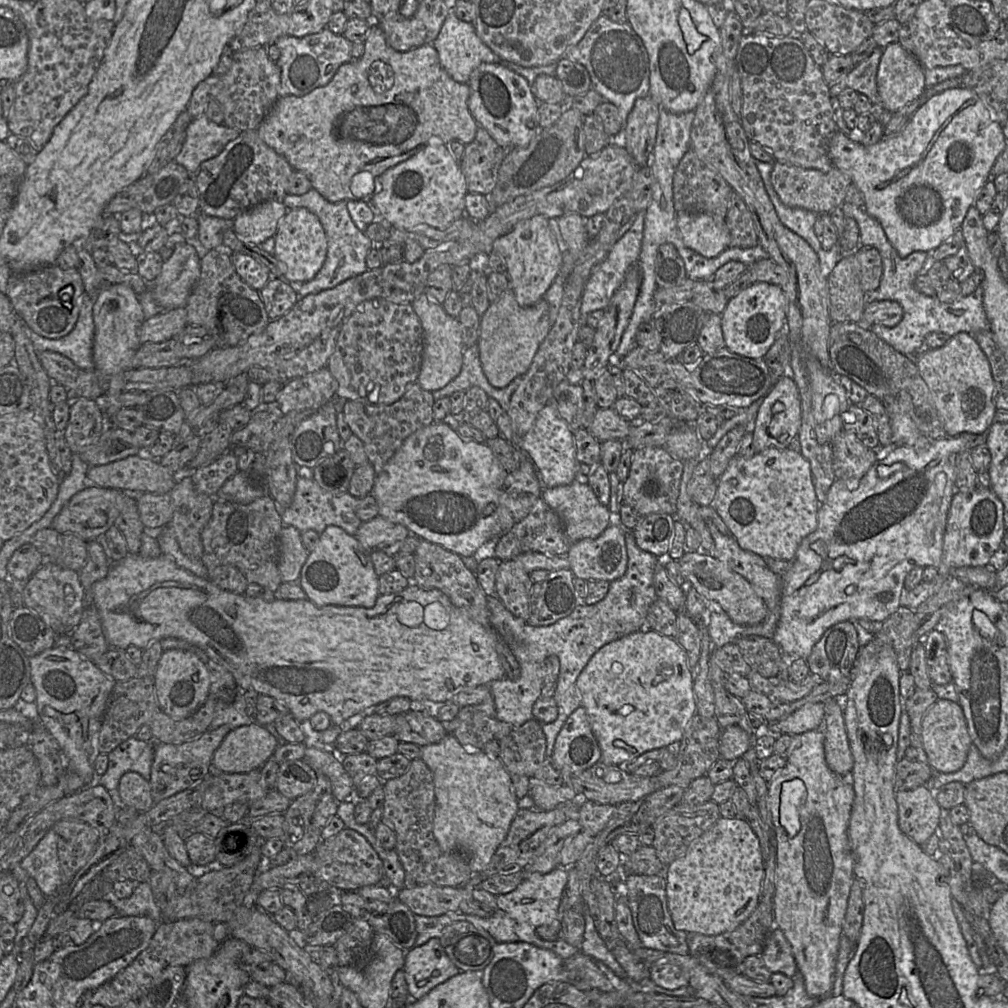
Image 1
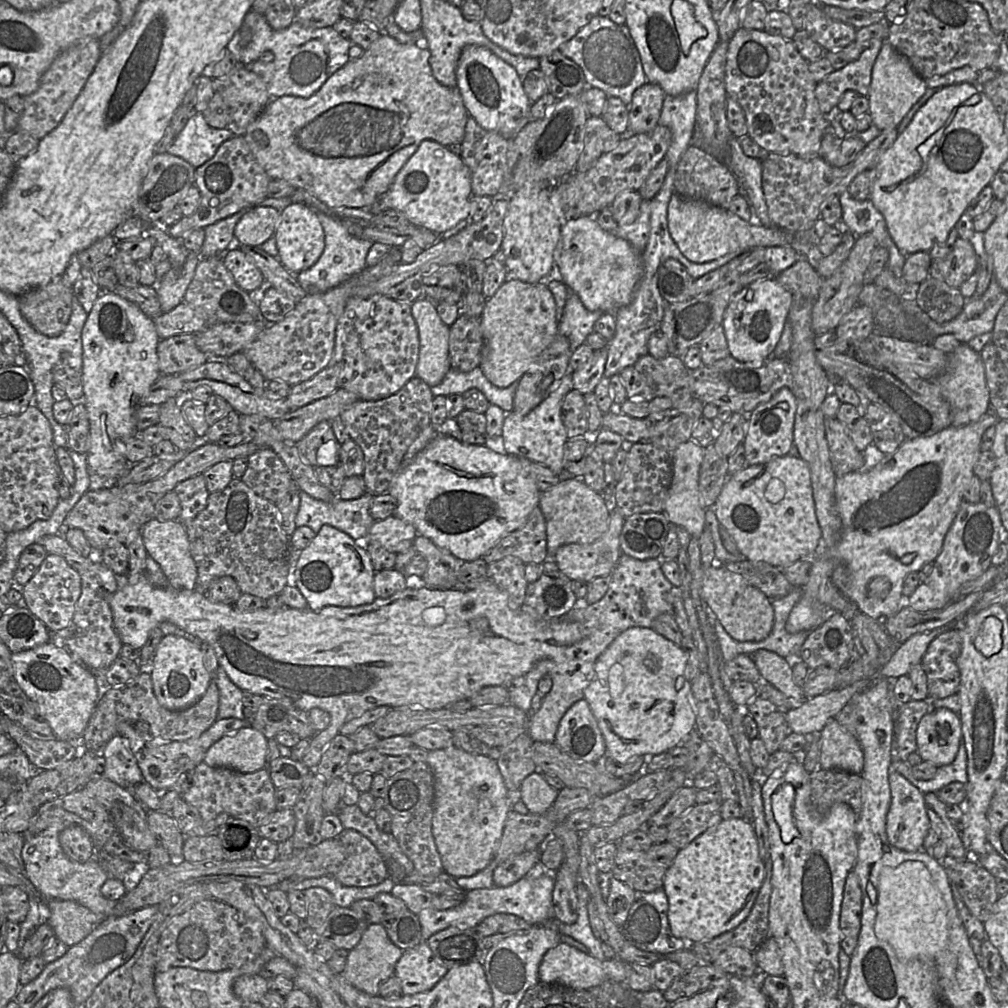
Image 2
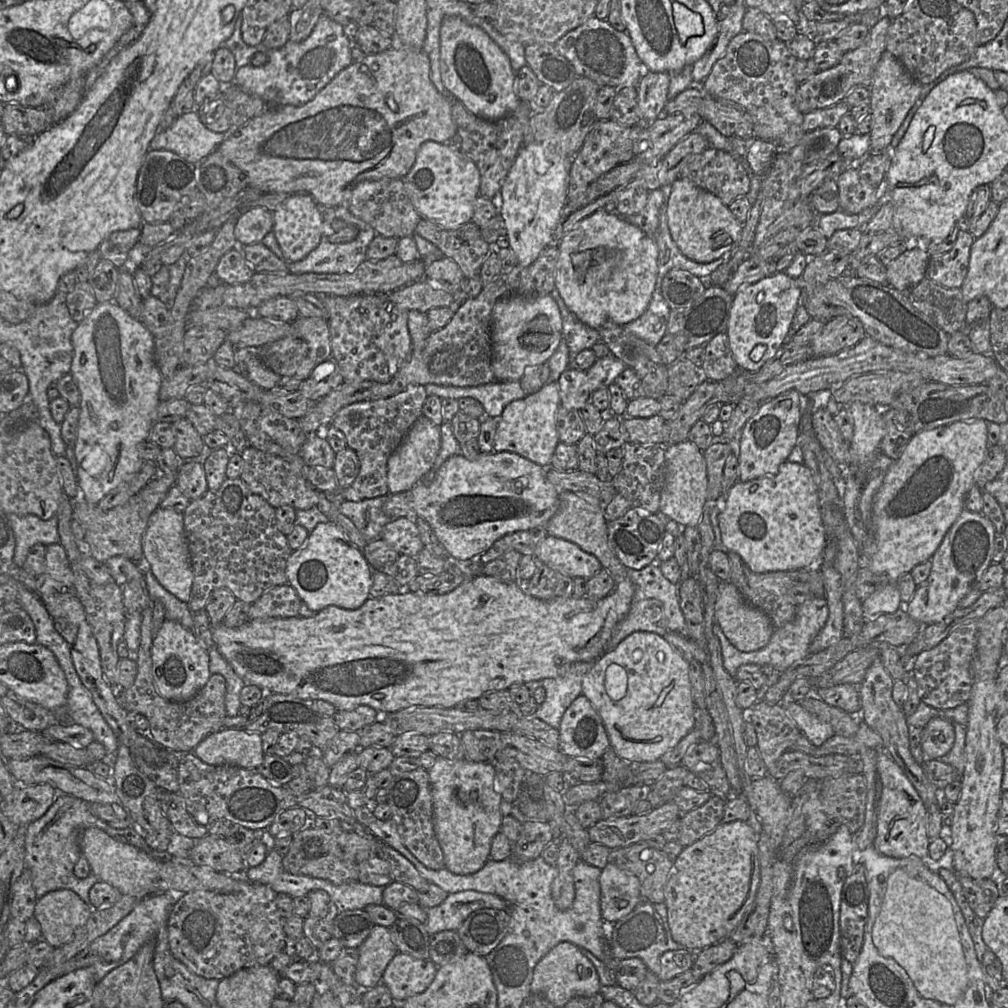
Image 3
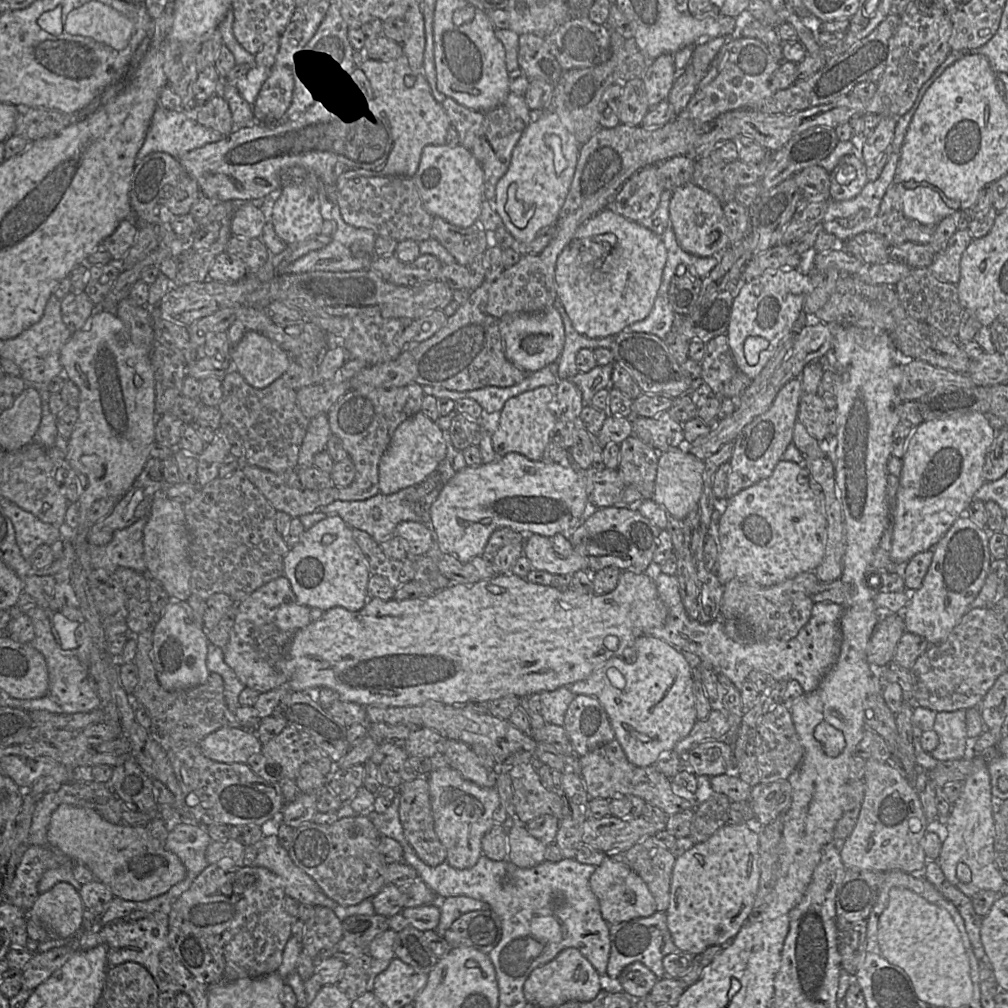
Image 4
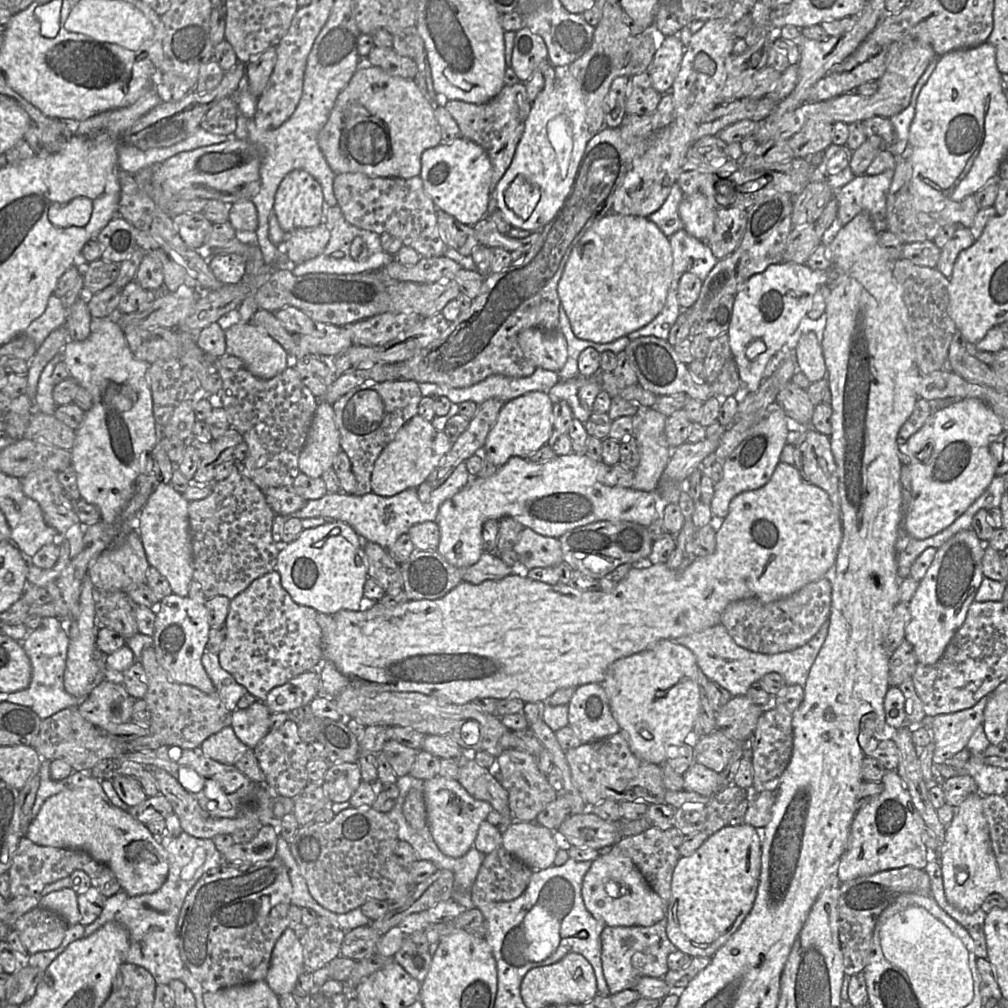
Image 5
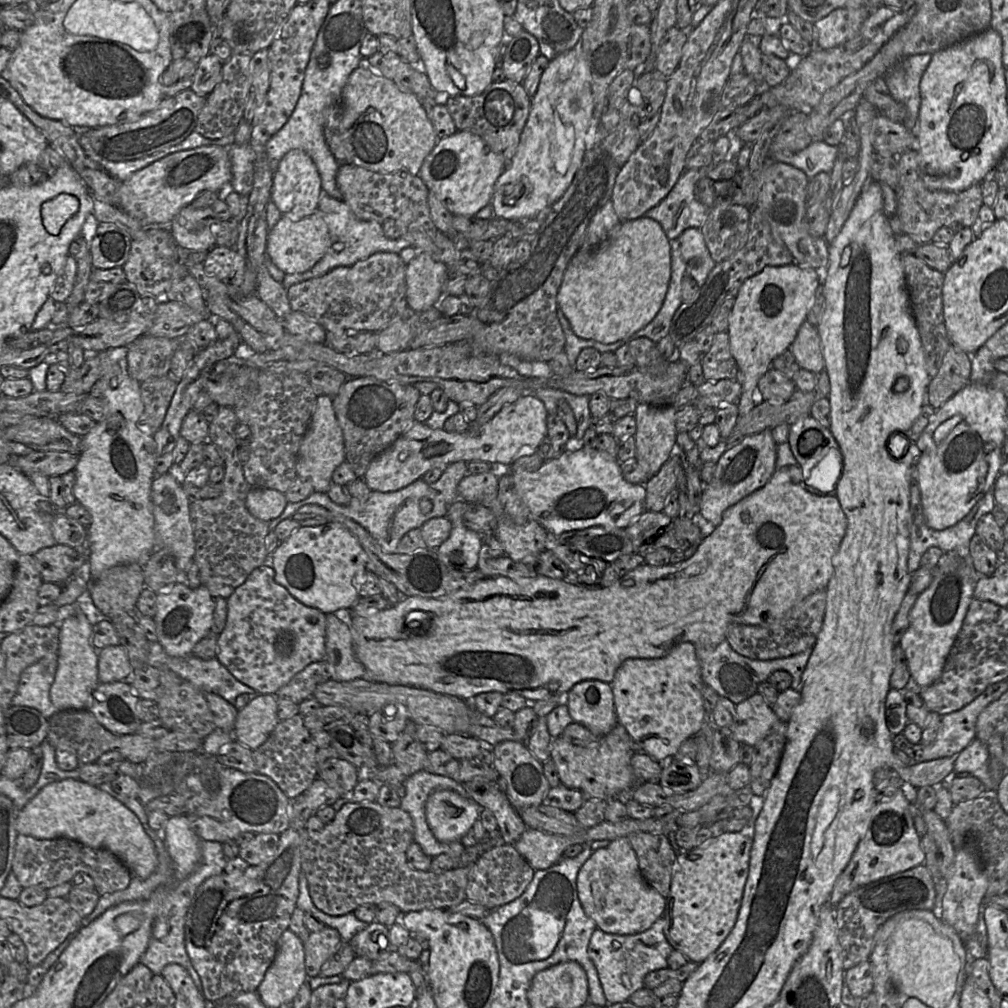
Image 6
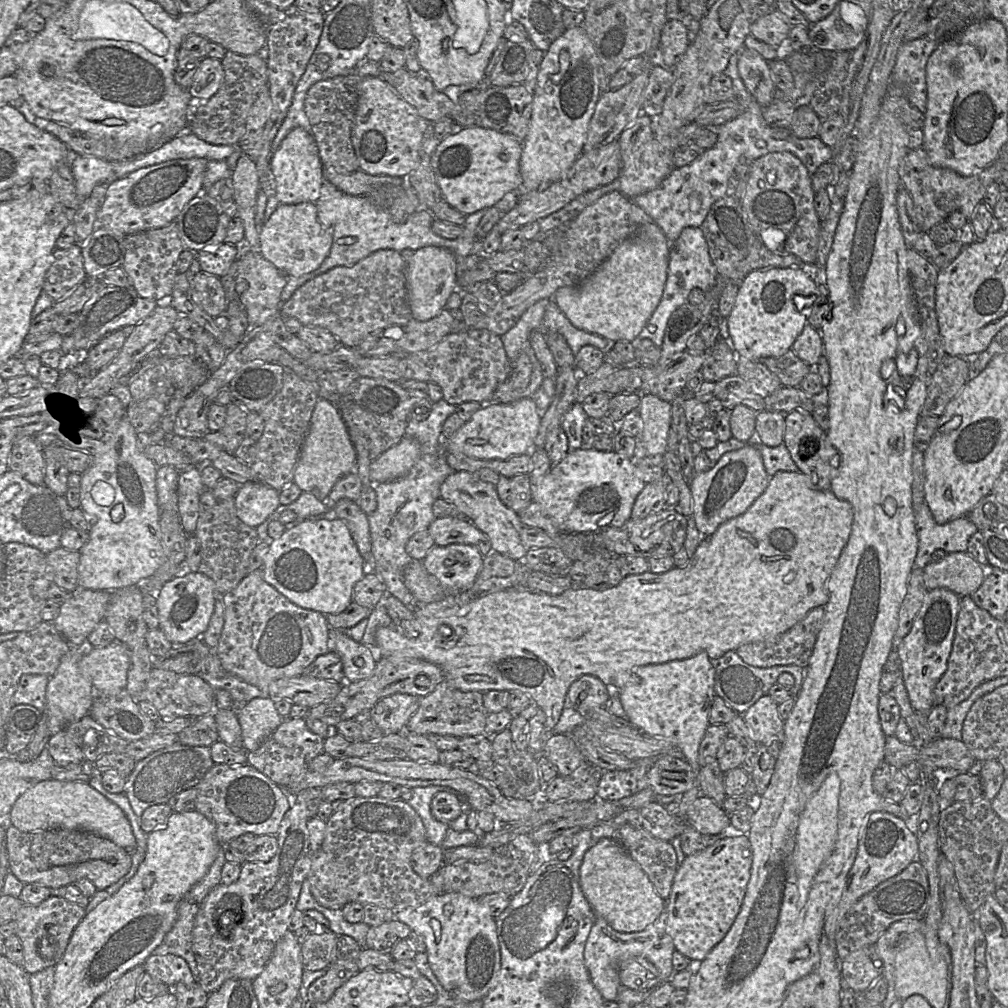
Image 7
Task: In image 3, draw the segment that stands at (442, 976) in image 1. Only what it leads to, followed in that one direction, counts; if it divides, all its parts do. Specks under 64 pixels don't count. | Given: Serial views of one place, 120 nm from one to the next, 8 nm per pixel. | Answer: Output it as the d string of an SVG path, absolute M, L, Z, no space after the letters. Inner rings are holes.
M398 952L387 965L381 982L391 992L395 1003L424 992L432 983L438 966L431 959L418 959Z

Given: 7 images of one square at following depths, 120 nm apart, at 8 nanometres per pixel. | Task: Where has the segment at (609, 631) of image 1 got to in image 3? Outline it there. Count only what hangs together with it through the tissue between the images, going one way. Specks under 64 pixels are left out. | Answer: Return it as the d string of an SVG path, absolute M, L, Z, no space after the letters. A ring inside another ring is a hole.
M650 564L641 570L628 568L628 576L634 585L634 594L626 617L620 621L612 632L607 644L607 651L613 650L630 634L636 631L653 632L658 635L678 633L685 638L691 638L684 613L680 606L680 594L677 585L670 582L659 566ZM576 661L569 665L564 674L525 683L531 696L538 687L543 687L546 691L546 698L538 706L535 716L559 729L565 711L582 694L583 678L593 664L589 661Z

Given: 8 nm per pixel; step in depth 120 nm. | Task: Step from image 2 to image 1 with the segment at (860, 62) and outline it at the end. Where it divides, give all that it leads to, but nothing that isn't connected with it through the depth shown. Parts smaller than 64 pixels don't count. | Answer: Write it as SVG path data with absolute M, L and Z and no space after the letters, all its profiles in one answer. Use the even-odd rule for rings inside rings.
M876 47L872 54L863 60L835 83L829 84L831 98L838 97L846 88L866 95L876 108L881 108L881 99L877 89L877 72L883 54L881 47Z

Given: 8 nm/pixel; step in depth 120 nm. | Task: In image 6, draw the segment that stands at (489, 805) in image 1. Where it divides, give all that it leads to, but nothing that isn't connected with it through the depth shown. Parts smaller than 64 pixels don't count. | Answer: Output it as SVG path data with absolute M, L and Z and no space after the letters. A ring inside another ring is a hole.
M454 791L432 793L426 801L426 820L435 838L444 843L460 841L479 819L482 808Z

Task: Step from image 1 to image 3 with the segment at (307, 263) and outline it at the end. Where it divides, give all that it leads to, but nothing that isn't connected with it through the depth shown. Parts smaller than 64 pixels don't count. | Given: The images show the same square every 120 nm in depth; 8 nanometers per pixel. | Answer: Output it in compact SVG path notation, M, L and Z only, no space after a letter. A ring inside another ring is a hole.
M308 193L291 194L273 211L273 232L286 262L304 259L319 245L323 236L323 222L318 203Z

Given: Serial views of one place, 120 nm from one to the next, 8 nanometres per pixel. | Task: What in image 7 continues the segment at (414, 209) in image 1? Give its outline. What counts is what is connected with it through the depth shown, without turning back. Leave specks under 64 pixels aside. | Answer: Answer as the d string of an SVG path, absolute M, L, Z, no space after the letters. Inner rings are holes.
M481 127L456 128L438 143L431 155L430 164L446 202L459 212L469 215L495 206L506 193L521 185L522 177L519 165L521 153L522 142L510 135Z

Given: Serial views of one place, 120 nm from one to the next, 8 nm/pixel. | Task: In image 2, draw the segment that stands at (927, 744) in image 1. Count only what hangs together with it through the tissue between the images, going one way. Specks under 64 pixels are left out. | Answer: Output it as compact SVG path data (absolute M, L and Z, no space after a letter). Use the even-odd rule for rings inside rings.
M947 708L930 710L917 728L917 752L937 767L951 764L963 739L959 714Z

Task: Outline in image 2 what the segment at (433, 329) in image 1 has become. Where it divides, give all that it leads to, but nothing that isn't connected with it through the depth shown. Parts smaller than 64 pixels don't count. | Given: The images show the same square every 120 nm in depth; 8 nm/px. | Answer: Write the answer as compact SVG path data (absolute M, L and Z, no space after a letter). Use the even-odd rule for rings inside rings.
M421 297L411 304L411 313L419 334L419 358L415 377L429 387L441 383L451 369L449 362L449 326L439 317L436 303Z

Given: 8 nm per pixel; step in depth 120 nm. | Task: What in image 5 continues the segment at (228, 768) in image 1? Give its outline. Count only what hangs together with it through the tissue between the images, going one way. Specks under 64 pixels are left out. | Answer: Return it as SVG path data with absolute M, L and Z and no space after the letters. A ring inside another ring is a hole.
M225 727L207 738L201 745L202 752L208 758L225 765L234 765L249 747L236 736L232 727Z

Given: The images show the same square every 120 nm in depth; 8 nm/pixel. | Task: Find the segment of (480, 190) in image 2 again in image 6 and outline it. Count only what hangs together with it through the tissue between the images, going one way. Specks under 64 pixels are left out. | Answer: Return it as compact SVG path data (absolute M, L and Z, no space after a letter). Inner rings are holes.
M505 80L493 82L476 96L450 97L445 105L458 131L470 131L480 136L495 153L501 155L508 163L519 145L530 113L531 99L522 83Z

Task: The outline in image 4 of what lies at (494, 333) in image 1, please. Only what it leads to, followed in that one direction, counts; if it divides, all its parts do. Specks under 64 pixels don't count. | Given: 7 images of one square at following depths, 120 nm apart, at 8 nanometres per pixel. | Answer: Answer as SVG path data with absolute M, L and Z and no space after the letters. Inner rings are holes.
M552 306L544 312L514 312L505 314L499 322L506 358L526 373L534 373L556 362L565 344L561 315Z

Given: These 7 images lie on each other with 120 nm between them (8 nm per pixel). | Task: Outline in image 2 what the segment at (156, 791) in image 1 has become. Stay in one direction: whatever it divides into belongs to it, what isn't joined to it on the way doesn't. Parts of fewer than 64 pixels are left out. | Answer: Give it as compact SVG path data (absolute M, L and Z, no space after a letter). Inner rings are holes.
M217 719L199 737L185 741L155 739L150 733L142 733L135 728L134 724L126 721L117 724L117 731L119 735L129 740L131 751L137 759L144 780L154 790L161 793L178 787L187 774L191 773L201 762L204 762L206 752L215 742L228 733L247 726L251 726L251 719Z

